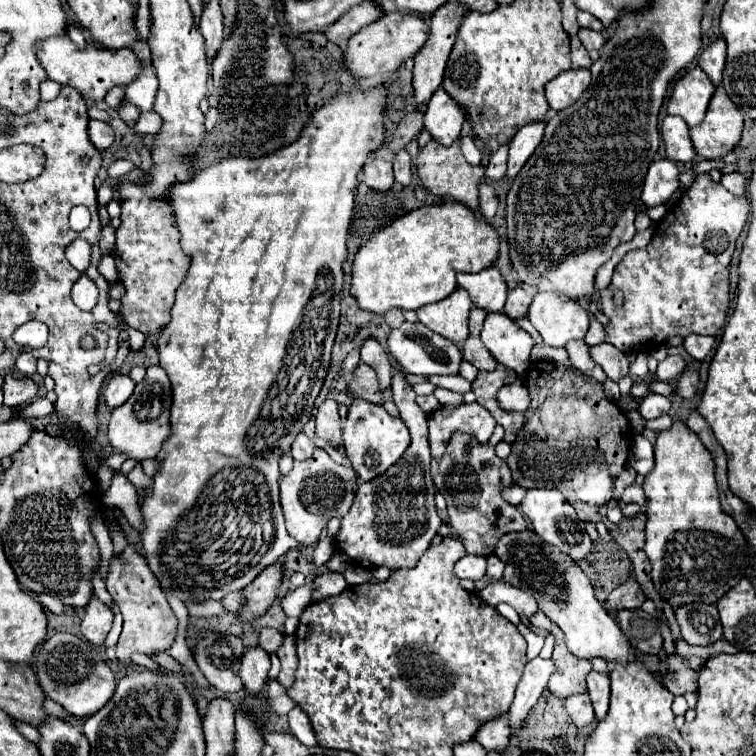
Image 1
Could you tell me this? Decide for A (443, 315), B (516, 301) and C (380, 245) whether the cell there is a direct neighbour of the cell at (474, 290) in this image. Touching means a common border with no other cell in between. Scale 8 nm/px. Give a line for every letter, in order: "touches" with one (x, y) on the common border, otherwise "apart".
A: touches (468, 294)
B: touches (505, 300)
C: touches (470, 273)

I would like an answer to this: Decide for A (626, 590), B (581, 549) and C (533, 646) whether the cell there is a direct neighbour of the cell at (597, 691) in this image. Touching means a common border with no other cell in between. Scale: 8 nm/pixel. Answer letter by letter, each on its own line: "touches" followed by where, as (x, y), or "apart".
A: apart
B: apart
C: apart

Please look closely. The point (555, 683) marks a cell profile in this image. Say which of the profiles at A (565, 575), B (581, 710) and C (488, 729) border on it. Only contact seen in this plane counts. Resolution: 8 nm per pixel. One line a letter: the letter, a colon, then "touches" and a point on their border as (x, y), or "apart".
A: touches (564, 635)
B: touches (575, 694)
C: apart

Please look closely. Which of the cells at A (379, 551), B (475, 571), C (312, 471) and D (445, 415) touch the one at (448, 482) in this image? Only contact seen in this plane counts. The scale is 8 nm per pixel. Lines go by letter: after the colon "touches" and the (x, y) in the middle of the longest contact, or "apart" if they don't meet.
A: touches (434, 485)
B: touches (476, 554)
C: apart
D: touches (462, 432)

